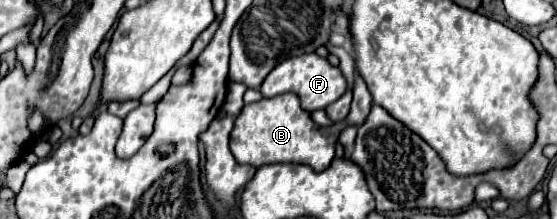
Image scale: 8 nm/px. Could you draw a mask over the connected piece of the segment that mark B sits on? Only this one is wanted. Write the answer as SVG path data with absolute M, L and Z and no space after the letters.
M359 76L355 80L353 88L353 104L347 120L341 122L341 126L329 126L321 128L311 122L309 112L305 112L299 106L299 98L291 92L279 94L275 98L261 98L259 102L245 104L235 118L235 126L231 130L229 148L239 164L251 164L251 166L263 166L263 164L275 164L275 162L293 162L293 164L307 164L315 172L323 172L331 160L335 158L335 144L339 138L339 132L343 132L347 126L361 126L365 118L371 112L371 94L367 85Z

